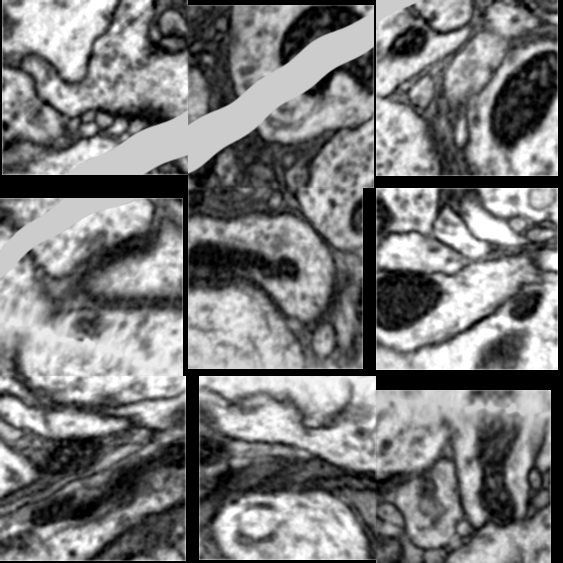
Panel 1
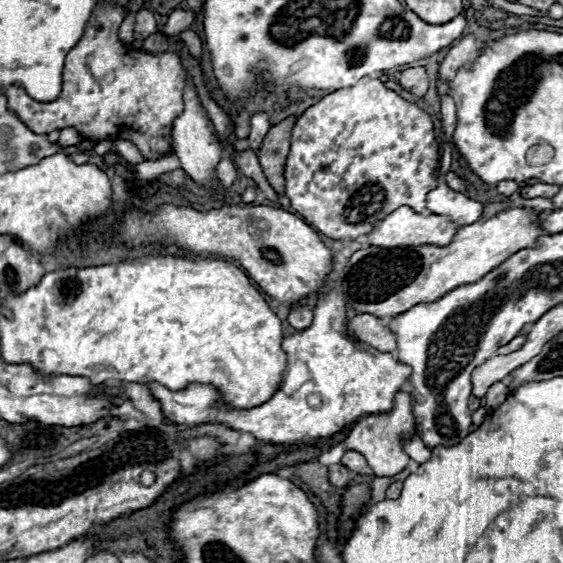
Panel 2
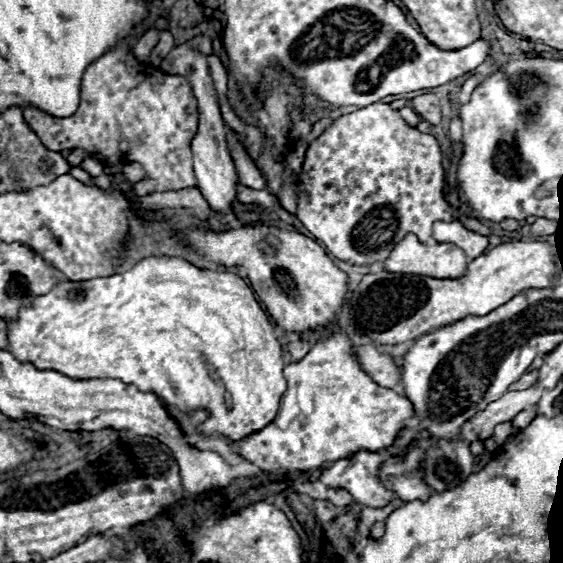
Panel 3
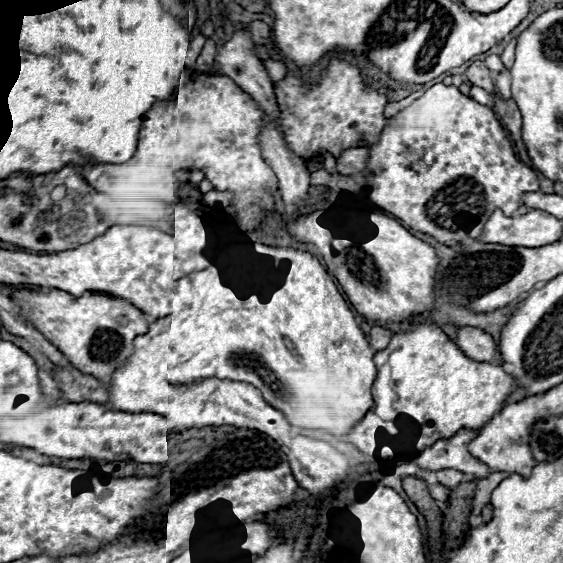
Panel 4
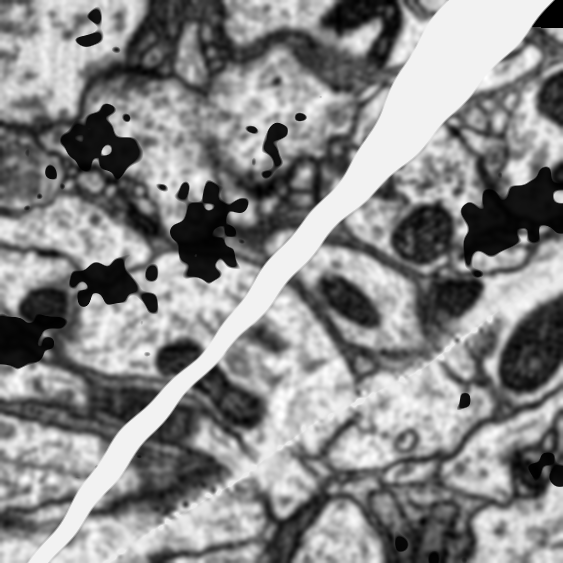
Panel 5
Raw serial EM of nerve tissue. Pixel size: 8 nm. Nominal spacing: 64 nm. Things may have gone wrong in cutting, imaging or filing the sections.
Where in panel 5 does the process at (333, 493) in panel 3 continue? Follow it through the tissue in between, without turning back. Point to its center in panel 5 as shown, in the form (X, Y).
(422, 497)

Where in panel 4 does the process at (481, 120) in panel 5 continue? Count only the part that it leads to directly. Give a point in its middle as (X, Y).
(478, 74)

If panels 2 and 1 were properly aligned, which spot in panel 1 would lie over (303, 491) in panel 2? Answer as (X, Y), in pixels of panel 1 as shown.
(364, 523)

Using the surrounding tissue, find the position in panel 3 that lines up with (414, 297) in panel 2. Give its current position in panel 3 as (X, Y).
(417, 329)

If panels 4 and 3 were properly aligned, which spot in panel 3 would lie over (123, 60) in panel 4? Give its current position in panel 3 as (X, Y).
(65, 10)

